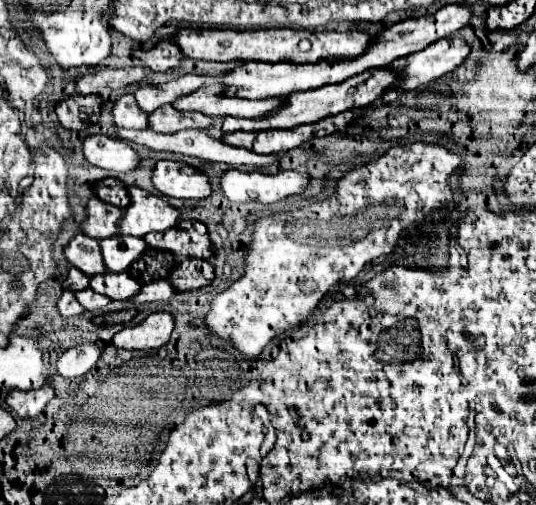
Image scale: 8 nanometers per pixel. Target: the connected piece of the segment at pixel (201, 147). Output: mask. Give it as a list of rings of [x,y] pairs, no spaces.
[[[115,128],[115,132],[117,132],[117,136],[121,140],[135,142],[135,144],[147,146],[151,150],[167,150],[167,152],[177,152],[177,154],[185,154],[185,156],[195,156],[195,158],[201,158],[201,160],[225,162],[225,164],[231,164],[233,168],[239,168],[239,166],[267,168],[267,166],[271,166],[275,162],[275,156],[271,156],[271,154],[269,156],[261,156],[261,154],[255,154],[255,152],[249,152],[249,150],[243,150],[243,148],[227,146],[219,138],[213,138],[207,132],[203,132],[203,130],[179,130],[179,132],[173,132],[173,134],[157,134],[153,130],[125,130],[125,128]]]

